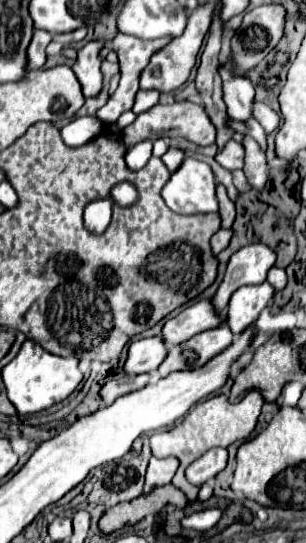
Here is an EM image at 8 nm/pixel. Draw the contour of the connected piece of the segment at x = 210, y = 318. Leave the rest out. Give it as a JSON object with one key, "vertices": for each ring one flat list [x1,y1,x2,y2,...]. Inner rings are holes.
{"vertices":[[201,299,195,305,181,311,177,317,167,319,163,329,161,329,161,335,163,335,163,341,165,341,167,349,169,349,173,345,179,345,179,343,191,339,193,335,197,335,201,331,217,327,219,323,221,323,221,319,213,311,211,301]]}

